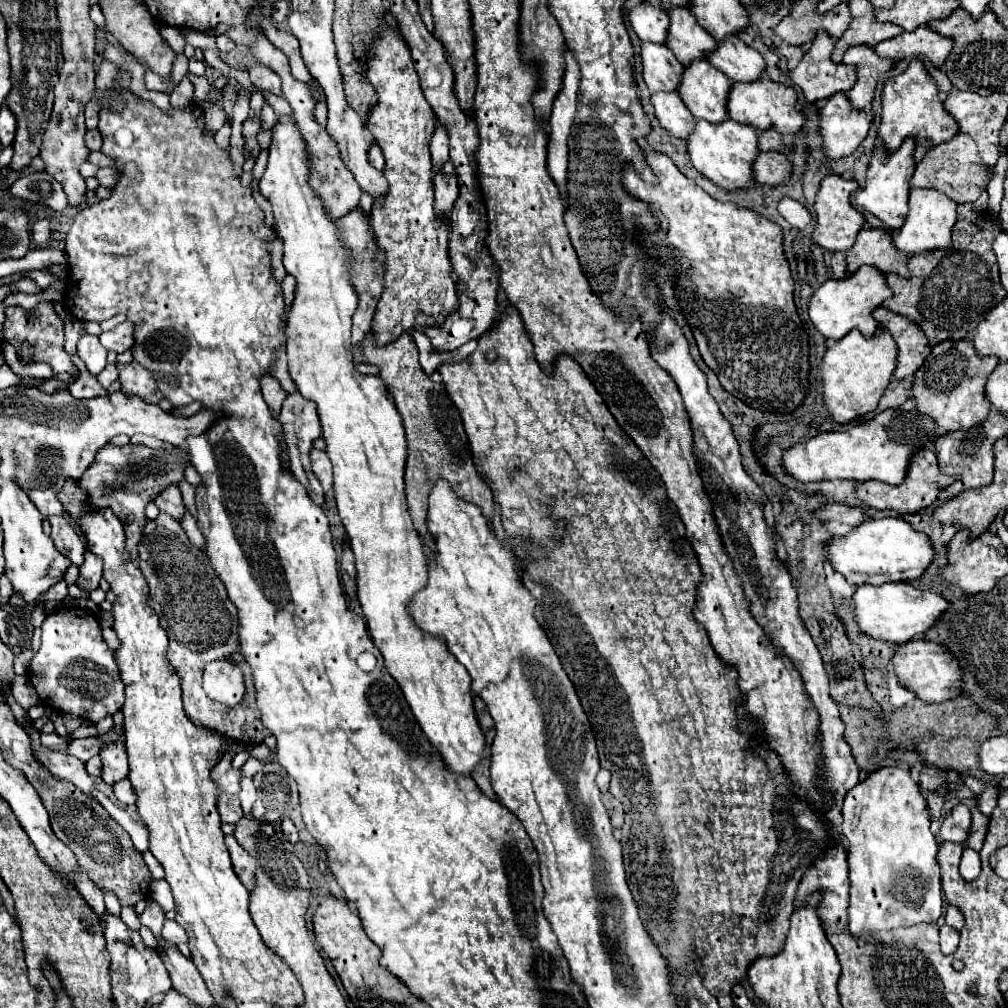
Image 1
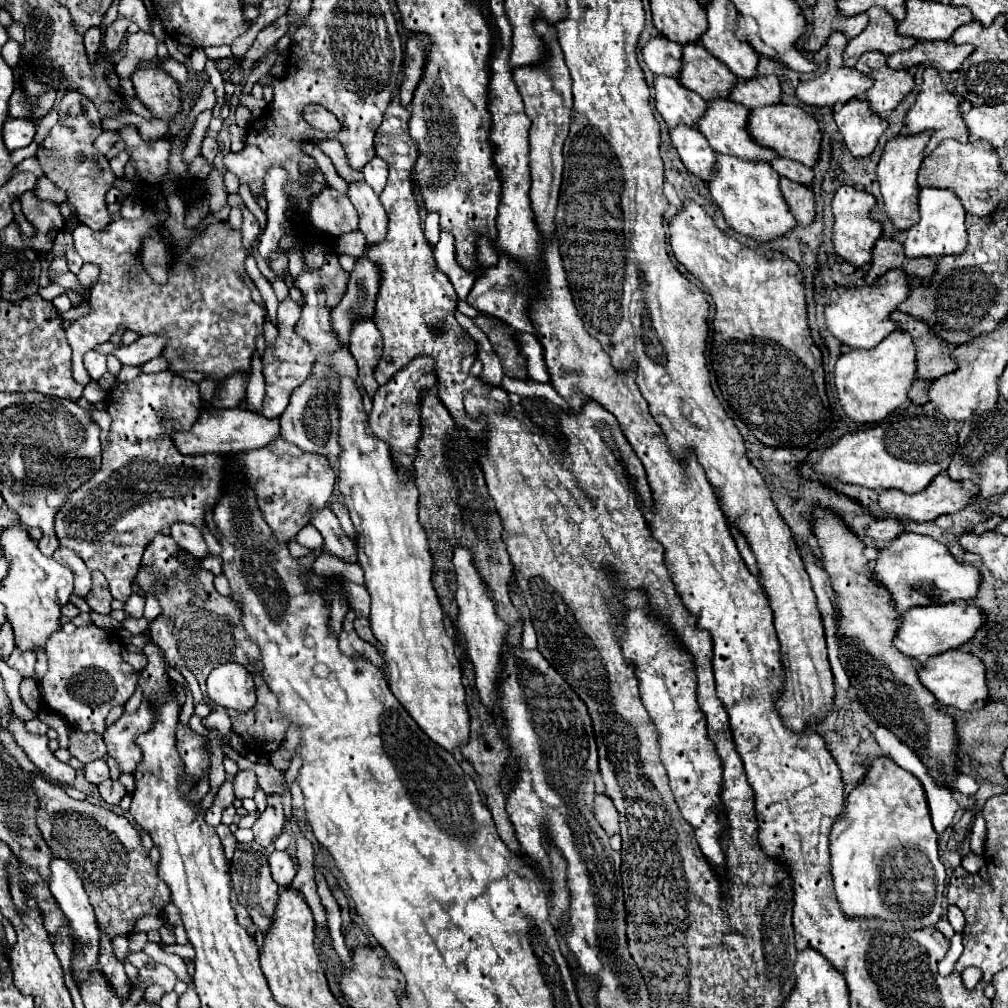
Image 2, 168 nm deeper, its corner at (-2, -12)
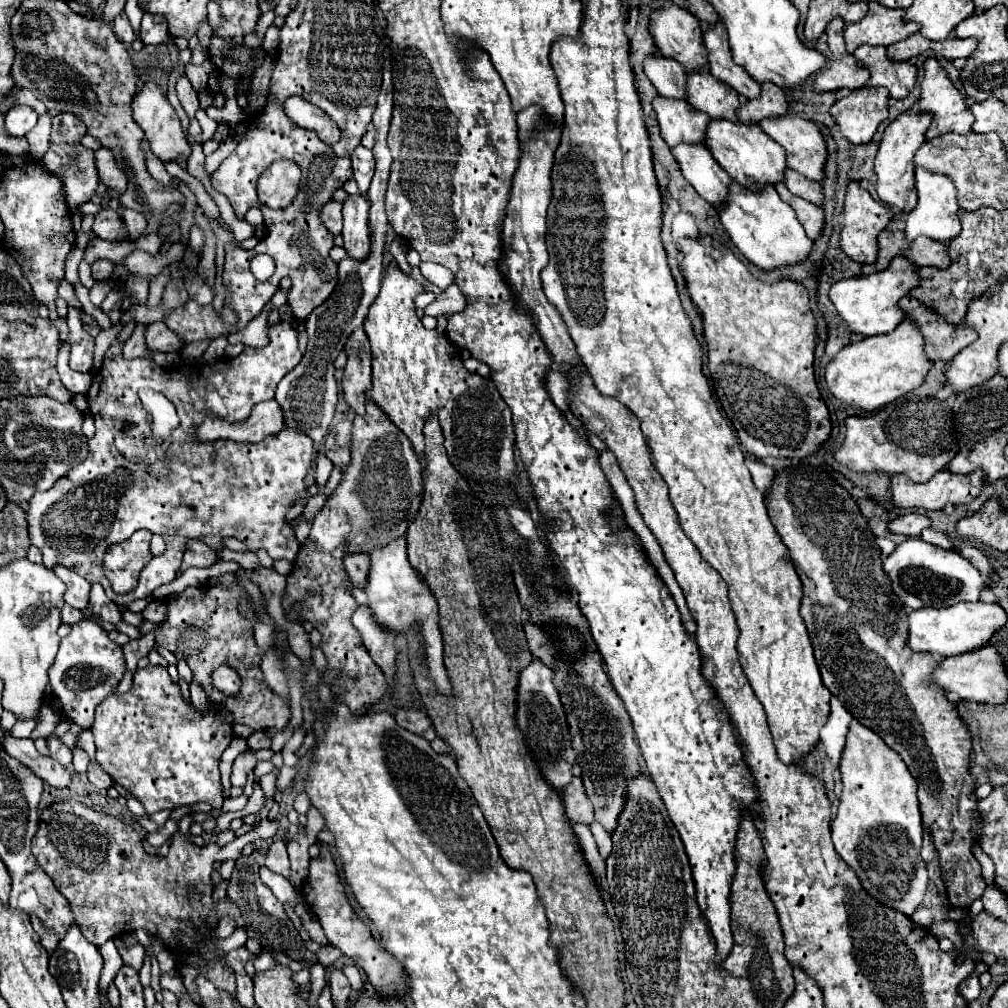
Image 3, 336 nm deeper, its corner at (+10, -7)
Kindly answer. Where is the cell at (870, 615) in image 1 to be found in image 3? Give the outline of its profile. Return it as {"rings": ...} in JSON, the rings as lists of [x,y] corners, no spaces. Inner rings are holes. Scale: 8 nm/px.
{"rings":[[[961,601],[957,605],[943,607],[943,609],[933,609],[933,607],[917,609],[917,611],[909,613],[907,647],[913,651],[933,653],[939,657],[959,655],[959,653],[983,647],[987,643],[987,639],[993,635],[993,631],[1003,627],[1005,621],[1007,621],[1007,615],[1005,615],[1003,607],[999,607],[997,603]]]}

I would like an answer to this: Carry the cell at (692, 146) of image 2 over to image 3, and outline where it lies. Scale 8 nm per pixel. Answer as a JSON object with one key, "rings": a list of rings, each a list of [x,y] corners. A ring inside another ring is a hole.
{"rings":[[[679,143],[671,147],[671,153],[677,159],[683,177],[695,187],[695,191],[711,205],[719,207],[719,203],[725,201],[731,177],[721,169],[707,147],[701,143]]]}

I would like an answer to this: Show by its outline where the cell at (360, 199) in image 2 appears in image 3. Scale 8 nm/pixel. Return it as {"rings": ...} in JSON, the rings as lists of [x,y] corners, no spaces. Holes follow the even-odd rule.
{"rings":[[[347,195],[343,201],[343,247],[353,259],[365,259],[371,247],[367,211],[369,201],[361,195]]]}

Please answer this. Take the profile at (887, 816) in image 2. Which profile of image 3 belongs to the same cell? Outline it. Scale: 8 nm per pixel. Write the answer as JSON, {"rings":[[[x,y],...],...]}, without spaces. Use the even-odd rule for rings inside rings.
{"rings":[[[853,721],[847,733],[847,743],[839,763],[841,779],[843,779],[843,793],[839,797],[837,817],[831,823],[833,845],[839,857],[859,875],[863,889],[877,899],[879,903],[905,913],[907,917],[921,905],[929,877],[925,861],[921,859],[921,843],[923,843],[923,825],[921,825],[921,811],[917,801],[917,781],[909,773],[907,765],[895,751],[891,751],[879,735],[871,733],[861,723]]]}

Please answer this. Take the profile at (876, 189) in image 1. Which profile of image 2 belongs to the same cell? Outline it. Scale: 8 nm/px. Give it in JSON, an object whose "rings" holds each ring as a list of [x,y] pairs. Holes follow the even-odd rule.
{"rings":[[[921,132],[913,136],[895,136],[885,144],[883,156],[877,166],[877,178],[883,194],[883,212],[893,222],[897,230],[907,230],[919,222],[919,184],[917,172],[923,162],[923,150],[931,138],[931,132]]]}

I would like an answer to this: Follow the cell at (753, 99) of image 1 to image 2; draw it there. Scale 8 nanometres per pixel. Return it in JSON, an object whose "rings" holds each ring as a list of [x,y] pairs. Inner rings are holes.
{"rings":[[[775,104],[775,106],[751,110],[749,132],[761,146],[767,146],[767,148],[775,150],[783,158],[797,160],[797,162],[805,164],[807,168],[813,168],[817,164],[817,160],[819,160],[819,152],[821,152],[819,124],[817,124],[817,120],[813,116],[809,116],[799,106]]]}

